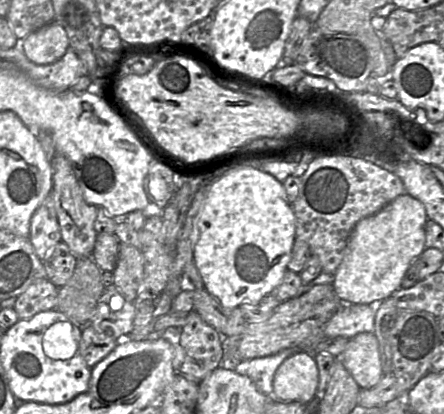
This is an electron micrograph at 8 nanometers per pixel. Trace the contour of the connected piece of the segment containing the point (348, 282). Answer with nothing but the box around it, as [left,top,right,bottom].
[333,194,428,304]

